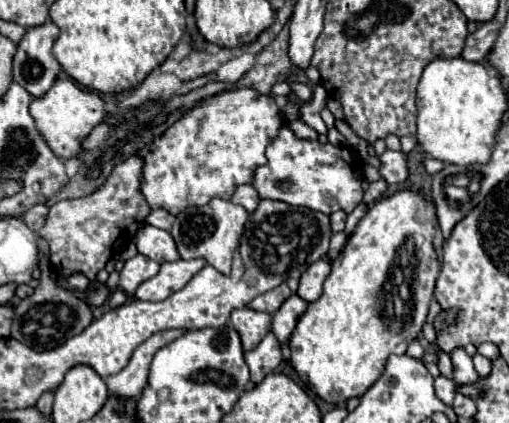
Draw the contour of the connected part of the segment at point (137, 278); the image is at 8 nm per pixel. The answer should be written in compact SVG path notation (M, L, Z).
M135 255L133 259L129 259L129 261L125 263L125 267L123 267L123 271L121 271L119 287L121 287L125 293L133 295L135 289L137 289L143 281L151 279L153 275L157 275L157 271L159 271L159 263L157 263L157 261L151 261L151 259L145 257L145 255Z

